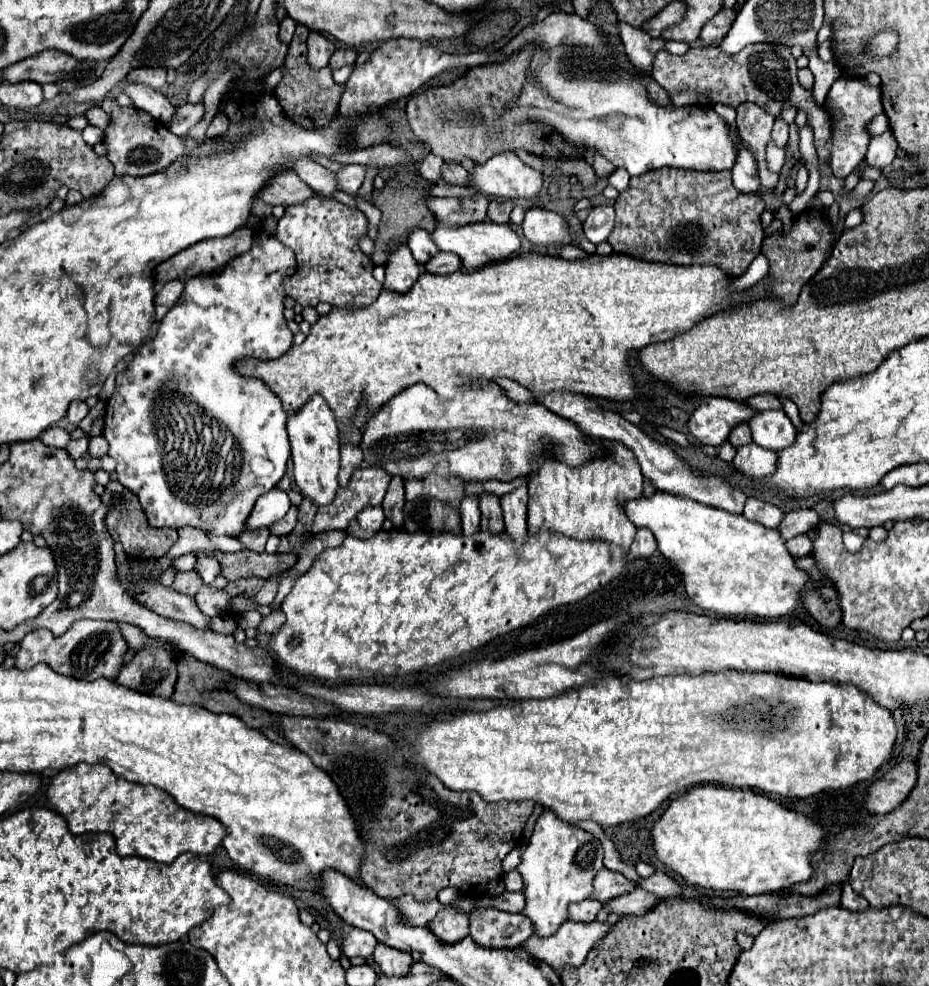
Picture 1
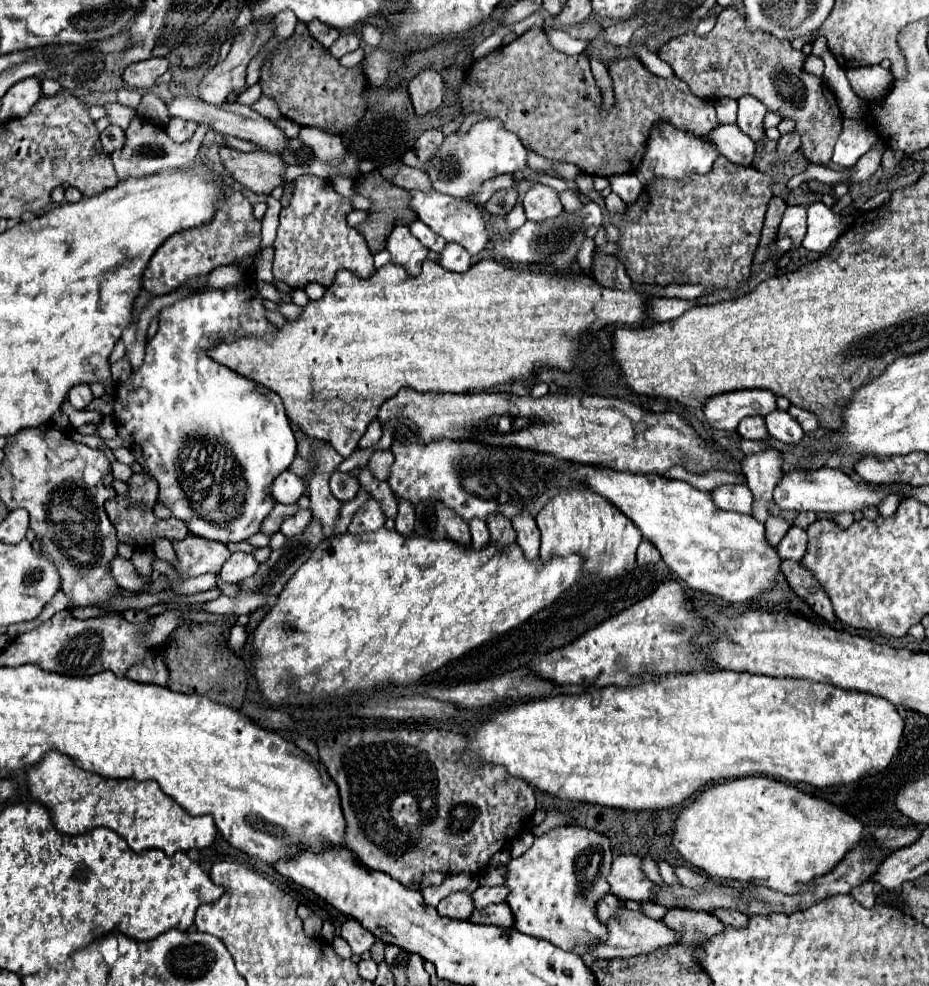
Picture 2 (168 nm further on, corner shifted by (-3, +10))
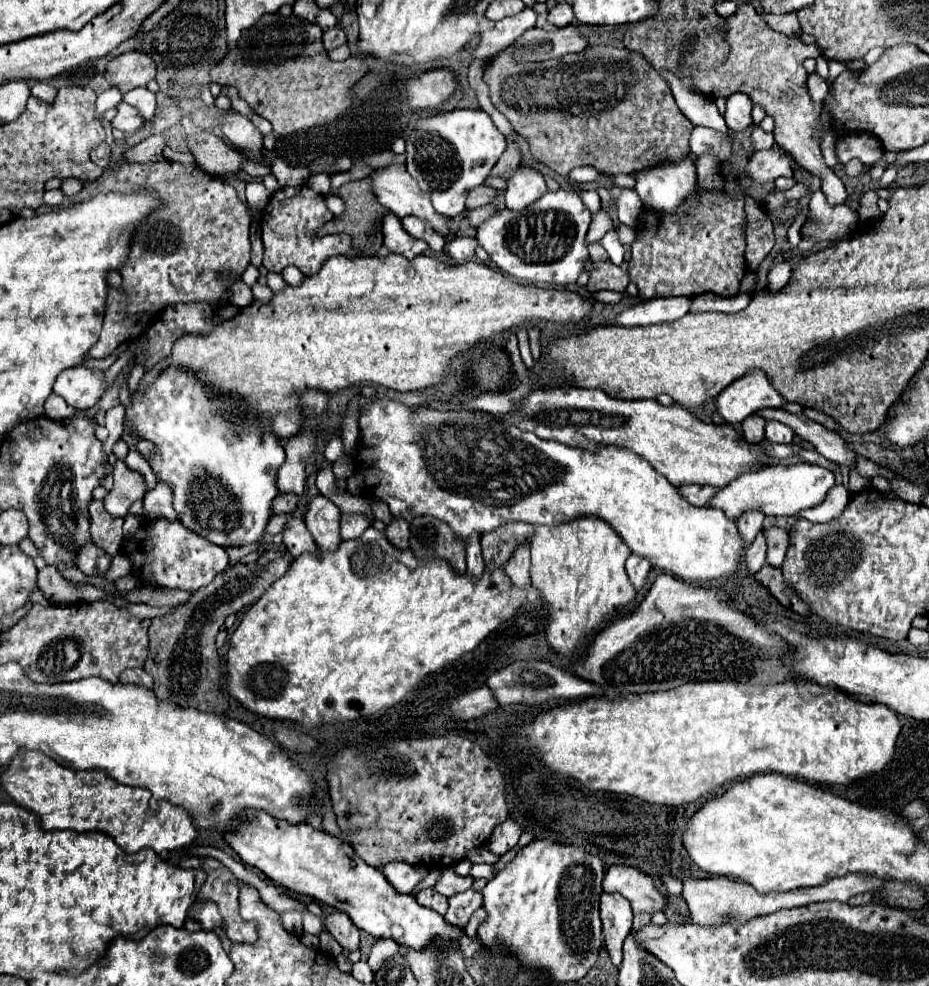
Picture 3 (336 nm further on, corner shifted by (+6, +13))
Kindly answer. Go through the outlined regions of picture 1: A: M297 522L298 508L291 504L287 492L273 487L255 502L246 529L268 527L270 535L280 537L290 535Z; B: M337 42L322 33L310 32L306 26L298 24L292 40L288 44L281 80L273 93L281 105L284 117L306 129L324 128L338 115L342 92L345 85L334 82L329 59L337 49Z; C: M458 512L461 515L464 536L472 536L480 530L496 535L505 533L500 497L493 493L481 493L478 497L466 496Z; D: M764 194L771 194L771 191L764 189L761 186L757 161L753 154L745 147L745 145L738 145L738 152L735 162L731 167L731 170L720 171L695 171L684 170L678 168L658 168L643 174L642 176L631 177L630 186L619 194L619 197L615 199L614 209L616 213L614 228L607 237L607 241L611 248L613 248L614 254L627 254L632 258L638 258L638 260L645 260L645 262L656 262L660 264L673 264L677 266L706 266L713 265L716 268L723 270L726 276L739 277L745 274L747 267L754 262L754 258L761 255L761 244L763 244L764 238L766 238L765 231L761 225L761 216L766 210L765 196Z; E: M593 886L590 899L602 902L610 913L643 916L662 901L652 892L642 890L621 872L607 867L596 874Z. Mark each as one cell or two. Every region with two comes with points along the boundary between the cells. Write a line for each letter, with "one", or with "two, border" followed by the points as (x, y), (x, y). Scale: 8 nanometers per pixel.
A: two, border (292, 505), (285, 515), (268, 527)
B: two, border (310, 32), (305, 43), (307, 49), (306, 60), (314, 69), (327, 67)
C: two, border (478, 497), (479, 513), (480, 529)
D: two, border (730, 170), (732, 184), (738, 190), (743, 192), (756, 191), (761, 187)
E: two, border (636, 885), (631, 891), (622, 893), (604, 904)

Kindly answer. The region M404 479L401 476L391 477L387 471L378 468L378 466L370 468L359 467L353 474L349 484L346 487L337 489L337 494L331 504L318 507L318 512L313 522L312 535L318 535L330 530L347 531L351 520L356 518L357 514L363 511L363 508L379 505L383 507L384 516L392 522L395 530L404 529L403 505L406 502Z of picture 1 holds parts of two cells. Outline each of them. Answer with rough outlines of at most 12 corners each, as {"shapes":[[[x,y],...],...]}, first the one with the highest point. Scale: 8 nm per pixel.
{"shapes":[[[358,468],[333,502],[318,507],[312,535],[347,531],[363,508],[379,506],[391,475]],[[392,476],[380,504],[395,530],[404,529],[404,477]]]}

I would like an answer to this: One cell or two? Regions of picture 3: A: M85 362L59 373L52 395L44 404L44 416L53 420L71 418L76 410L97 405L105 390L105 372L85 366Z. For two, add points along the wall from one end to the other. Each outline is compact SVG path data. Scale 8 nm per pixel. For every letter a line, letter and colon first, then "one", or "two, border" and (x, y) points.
A: two, border (52, 392), (58, 394), (76, 409)

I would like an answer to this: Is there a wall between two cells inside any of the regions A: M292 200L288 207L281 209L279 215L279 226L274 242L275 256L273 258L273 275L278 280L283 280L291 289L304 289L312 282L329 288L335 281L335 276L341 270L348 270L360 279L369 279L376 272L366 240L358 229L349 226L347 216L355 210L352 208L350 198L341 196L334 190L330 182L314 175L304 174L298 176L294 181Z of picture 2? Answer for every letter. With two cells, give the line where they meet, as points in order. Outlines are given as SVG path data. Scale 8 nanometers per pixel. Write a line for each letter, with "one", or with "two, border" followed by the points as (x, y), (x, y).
A: one

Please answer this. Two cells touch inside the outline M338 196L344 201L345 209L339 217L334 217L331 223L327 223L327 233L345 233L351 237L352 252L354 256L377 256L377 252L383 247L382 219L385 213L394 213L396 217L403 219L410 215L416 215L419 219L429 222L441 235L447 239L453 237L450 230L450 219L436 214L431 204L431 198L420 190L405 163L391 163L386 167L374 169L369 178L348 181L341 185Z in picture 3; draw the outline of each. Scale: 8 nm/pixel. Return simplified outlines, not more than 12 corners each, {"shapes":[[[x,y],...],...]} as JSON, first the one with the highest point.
{"shapes":[[[405,163],[374,169],[377,202],[400,219],[416,215],[447,239],[450,219],[436,214]],[[371,178],[348,181],[327,233],[349,235],[354,256],[377,256],[382,219]]]}

